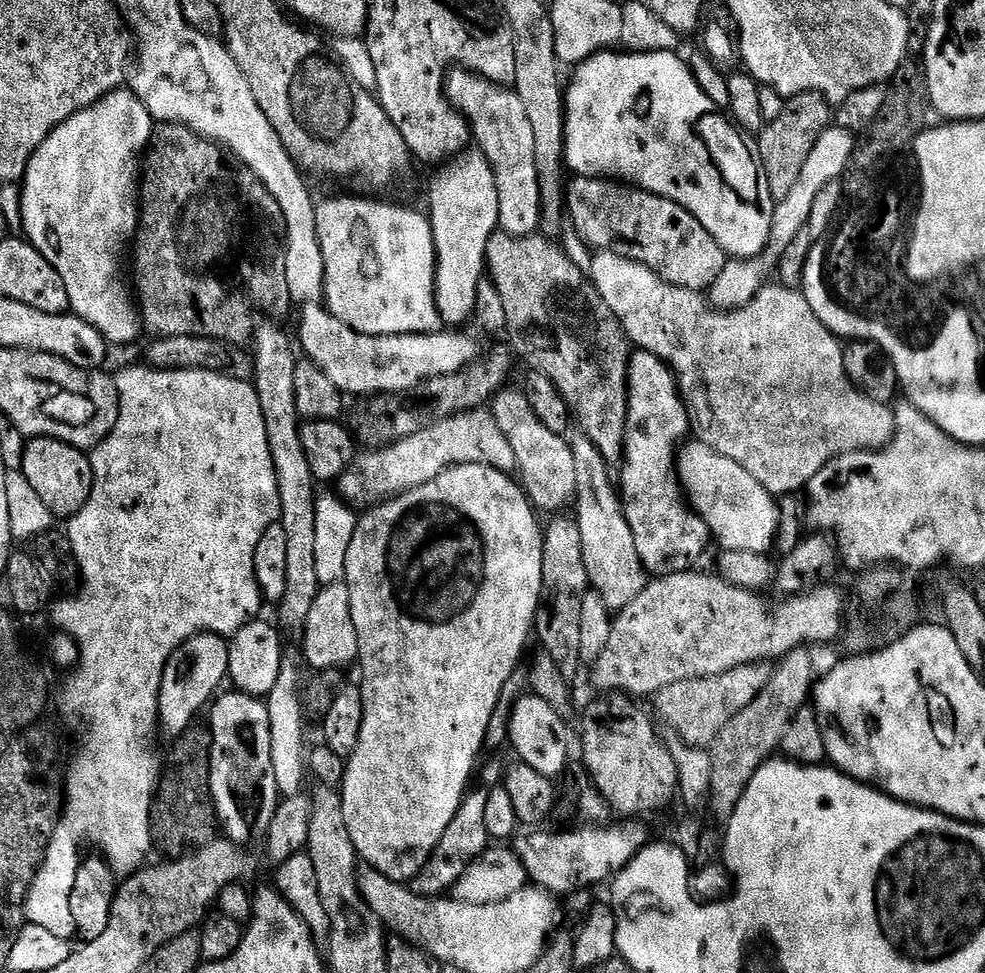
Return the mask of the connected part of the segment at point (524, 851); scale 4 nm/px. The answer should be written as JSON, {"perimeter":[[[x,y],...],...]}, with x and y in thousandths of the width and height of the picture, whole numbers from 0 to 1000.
{"perimeter":[[[638,841],[630,844],[631,847],[623,845],[614,846],[612,849],[594,849],[585,851],[582,855],[552,855],[556,853],[540,853],[537,859],[525,858],[522,863],[522,875],[524,881],[530,886],[537,905],[543,912],[550,913],[561,919],[580,919],[590,915],[600,914],[600,909],[609,909],[612,904],[620,905],[639,886],[645,882],[653,872],[660,866],[658,851],[655,844],[650,841]]]}

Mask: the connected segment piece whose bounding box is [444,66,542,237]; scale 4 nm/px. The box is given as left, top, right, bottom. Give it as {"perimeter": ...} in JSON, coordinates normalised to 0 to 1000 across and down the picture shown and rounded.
{"perimeter":[[[466,68],[454,75],[451,97],[475,122],[482,151],[497,166],[506,191],[507,237],[538,243],[549,233],[548,188],[542,166],[542,134],[530,110],[530,101],[519,89],[503,86]]]}

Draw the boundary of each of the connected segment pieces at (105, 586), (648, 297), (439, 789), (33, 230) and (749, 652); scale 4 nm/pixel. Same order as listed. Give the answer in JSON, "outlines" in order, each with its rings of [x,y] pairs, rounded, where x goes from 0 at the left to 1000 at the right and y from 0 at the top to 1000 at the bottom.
{"outlines":[[[[145,376],[146,378],[126,378],[122,383],[117,383],[116,390],[118,392],[118,400],[122,406],[122,420],[120,421],[120,434],[116,434],[116,442],[112,442],[112,446],[105,452],[98,460],[92,461],[91,472],[93,474],[93,486],[95,487],[95,495],[91,504],[91,512],[87,516],[87,520],[83,520],[83,524],[79,524],[79,528],[74,530],[72,534],[68,535],[67,549],[71,553],[71,557],[75,561],[75,569],[77,577],[81,583],[81,596],[79,607],[70,617],[56,618],[55,624],[52,626],[51,634],[58,641],[60,649],[64,653],[72,654],[81,664],[81,680],[76,689],[70,690],[69,695],[65,699],[65,704],[61,707],[61,732],[67,739],[73,743],[75,751],[81,755],[81,766],[77,769],[77,782],[71,785],[67,793],[67,809],[65,811],[65,832],[61,837],[61,844],[57,850],[57,856],[51,861],[51,869],[47,882],[43,886],[43,890],[39,894],[39,898],[35,902],[35,906],[28,916],[28,928],[26,930],[26,946],[27,949],[35,952],[43,952],[46,956],[51,956],[58,964],[69,966],[71,962],[71,955],[75,948],[75,942],[71,939],[71,915],[75,915],[75,902],[77,895],[83,883],[84,874],[88,867],[94,867],[94,873],[101,874],[106,883],[109,884],[110,889],[114,895],[118,897],[119,901],[126,902],[131,898],[139,895],[147,887],[146,884],[150,880],[150,875],[155,875],[156,868],[154,866],[154,850],[152,849],[152,837],[154,836],[154,819],[158,816],[158,807],[161,806],[164,797],[164,781],[158,778],[158,769],[154,766],[153,756],[160,752],[162,748],[162,706],[164,705],[164,697],[166,696],[166,686],[169,680],[173,680],[173,676],[177,672],[177,668],[181,668],[181,664],[185,664],[193,656],[197,656],[203,650],[216,650],[219,654],[226,654],[235,656],[240,653],[242,647],[246,647],[246,643],[255,641],[257,637],[265,632],[264,621],[266,622],[266,614],[264,610],[264,603],[262,602],[262,594],[258,594],[258,565],[262,565],[262,557],[266,554],[266,549],[270,549],[270,545],[275,539],[281,538],[284,528],[284,513],[282,512],[282,495],[278,487],[278,475],[274,467],[274,454],[270,454],[270,434],[266,434],[266,417],[262,417],[262,405],[259,398],[251,391],[239,391],[232,386],[226,386],[220,382],[210,382],[209,380],[201,380],[200,378],[155,378],[153,376]]],[[[606,258],[601,264],[599,287],[601,293],[607,298],[607,302],[611,302],[615,314],[619,314],[619,319],[623,319],[623,327],[627,327],[639,350],[646,358],[664,364],[686,385],[686,396],[690,398],[690,407],[698,422],[698,435],[706,451],[729,462],[729,467],[737,467],[737,471],[745,471],[745,475],[749,475],[749,479],[753,479],[753,483],[765,487],[765,491],[770,491],[774,501],[783,506],[785,510],[791,512],[819,503],[824,496],[826,487],[830,487],[830,483],[835,483],[835,479],[839,479],[839,475],[843,475],[855,467],[888,462],[906,453],[906,447],[910,441],[909,422],[903,416],[887,413],[887,409],[879,409],[879,405],[875,405],[865,396],[857,379],[857,358],[854,350],[842,337],[835,335],[835,331],[830,331],[830,323],[826,323],[826,319],[822,319],[822,310],[815,299],[798,296],[791,290],[784,290],[777,294],[757,314],[746,317],[744,321],[733,321],[724,317],[712,301],[696,298],[692,294],[684,294],[673,288],[668,282],[664,282],[664,277],[660,277],[640,265],[611,258]]],[[[466,477],[460,481],[455,481],[449,487],[445,487],[445,491],[432,495],[432,499],[424,499],[424,504],[416,504],[412,508],[402,510],[390,518],[384,518],[381,522],[371,525],[364,531],[362,543],[359,545],[358,553],[355,554],[354,565],[351,568],[348,599],[352,600],[355,606],[355,635],[359,635],[359,647],[363,647],[363,668],[365,669],[363,675],[363,688],[365,687],[363,706],[370,723],[370,737],[368,738],[368,754],[363,754],[363,767],[359,767],[359,775],[352,778],[351,781],[349,804],[344,811],[344,816],[347,832],[351,837],[351,853],[355,853],[355,865],[359,865],[359,874],[362,881],[373,891],[392,898],[392,902],[407,906],[418,905],[424,898],[424,894],[428,894],[428,890],[437,882],[441,869],[445,869],[445,861],[449,861],[449,857],[453,857],[453,849],[457,849],[457,844],[461,841],[461,837],[465,837],[465,828],[471,823],[472,814],[476,813],[477,805],[475,806],[475,801],[478,798],[480,801],[481,794],[484,792],[485,784],[483,785],[483,780],[486,779],[487,773],[489,774],[491,769],[493,746],[497,746],[497,734],[502,734],[502,726],[506,726],[506,713],[510,713],[510,705],[514,705],[514,700],[518,698],[518,693],[522,693],[522,689],[529,686],[531,678],[528,677],[532,674],[532,665],[536,662],[536,654],[538,658],[544,644],[544,628],[548,622],[548,612],[550,610],[552,548],[550,539],[544,535],[544,530],[546,531],[546,526],[545,523],[540,521],[540,515],[532,507],[531,501],[517,486],[507,485],[492,477]]],[[[123,88],[117,95],[108,97],[99,105],[95,105],[95,109],[87,109],[87,113],[79,113],[71,121],[67,121],[67,125],[63,125],[63,129],[59,129],[49,139],[47,146],[43,146],[43,150],[39,150],[39,154],[35,154],[20,194],[23,242],[29,251],[40,257],[43,265],[47,265],[47,269],[51,269],[51,273],[55,273],[55,277],[59,277],[59,282],[63,282],[63,290],[67,290],[67,302],[71,302],[72,320],[83,326],[87,331],[91,331],[91,335],[95,335],[95,339],[103,341],[107,349],[114,356],[134,354],[141,345],[144,345],[142,318],[131,293],[128,291],[127,281],[126,284],[122,281],[122,266],[125,263],[127,266],[134,248],[138,246],[138,233],[142,230],[142,211],[140,207],[142,203],[144,161],[147,159],[150,149],[154,147],[155,135],[156,124],[154,118],[148,113],[146,106],[138,100],[137,95]]],[[[704,586],[702,588],[693,588],[692,590],[680,590],[679,592],[668,592],[659,595],[654,601],[652,610],[648,610],[648,615],[644,615],[644,619],[640,619],[636,624],[628,626],[624,630],[621,638],[621,646],[619,647],[619,660],[615,663],[615,668],[611,668],[611,672],[607,672],[604,682],[600,683],[601,699],[609,706],[608,710],[613,713],[632,713],[643,717],[651,717],[650,715],[665,716],[676,705],[684,705],[684,701],[696,701],[705,697],[717,697],[725,693],[737,693],[737,689],[745,689],[749,684],[757,684],[758,682],[770,682],[773,680],[791,680],[798,672],[802,672],[808,666],[817,664],[825,664],[824,662],[841,662],[844,658],[852,659],[854,657],[857,642],[859,640],[859,621],[857,625],[857,613],[849,604],[841,604],[845,602],[827,602],[821,603],[812,612],[801,613],[793,616],[793,621],[788,621],[784,625],[784,621],[780,617],[775,617],[772,608],[762,608],[761,606],[753,606],[749,602],[745,602],[738,594],[731,596],[727,592],[718,592],[712,586]]]]}

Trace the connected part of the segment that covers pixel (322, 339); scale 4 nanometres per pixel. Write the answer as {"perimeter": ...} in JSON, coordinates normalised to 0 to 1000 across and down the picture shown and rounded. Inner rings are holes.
{"perimeter":[[[326,311],[324,312],[311,312],[304,318],[305,320],[305,349],[303,345],[303,354],[307,359],[309,357],[308,365],[312,369],[318,370],[320,374],[325,377],[327,384],[331,384],[331,388],[335,388],[335,393],[339,393],[339,397],[343,397],[343,401],[346,405],[354,405],[358,403],[361,409],[369,409],[372,407],[380,407],[388,403],[400,403],[403,405],[414,405],[417,404],[423,397],[431,394],[437,388],[445,388],[449,384],[461,384],[467,382],[474,376],[474,374],[480,374],[481,371],[488,365],[487,358],[478,349],[477,346],[471,342],[471,339],[448,339],[445,341],[417,341],[416,343],[404,343],[403,345],[373,345],[368,343],[363,339],[359,339],[355,335],[351,335],[351,331],[347,331],[343,327],[339,327],[336,321],[333,320],[332,316],[329,316]]]}

